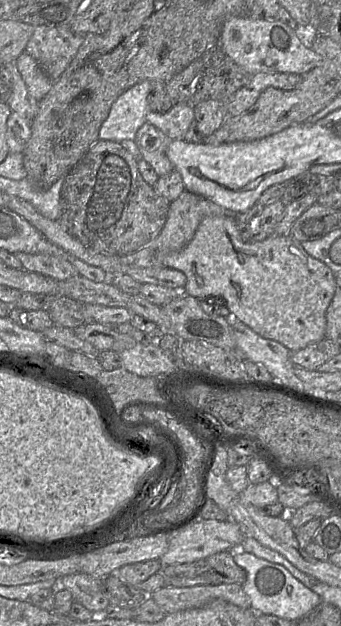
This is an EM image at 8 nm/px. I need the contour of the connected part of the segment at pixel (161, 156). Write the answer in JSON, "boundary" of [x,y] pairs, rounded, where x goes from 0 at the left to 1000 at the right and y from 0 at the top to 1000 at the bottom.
{"boundary":[[[431,193],[402,208],[393,220],[416,254],[449,267],[466,283],[493,280],[510,272],[487,248],[499,225],[501,222],[472,208]]]}

